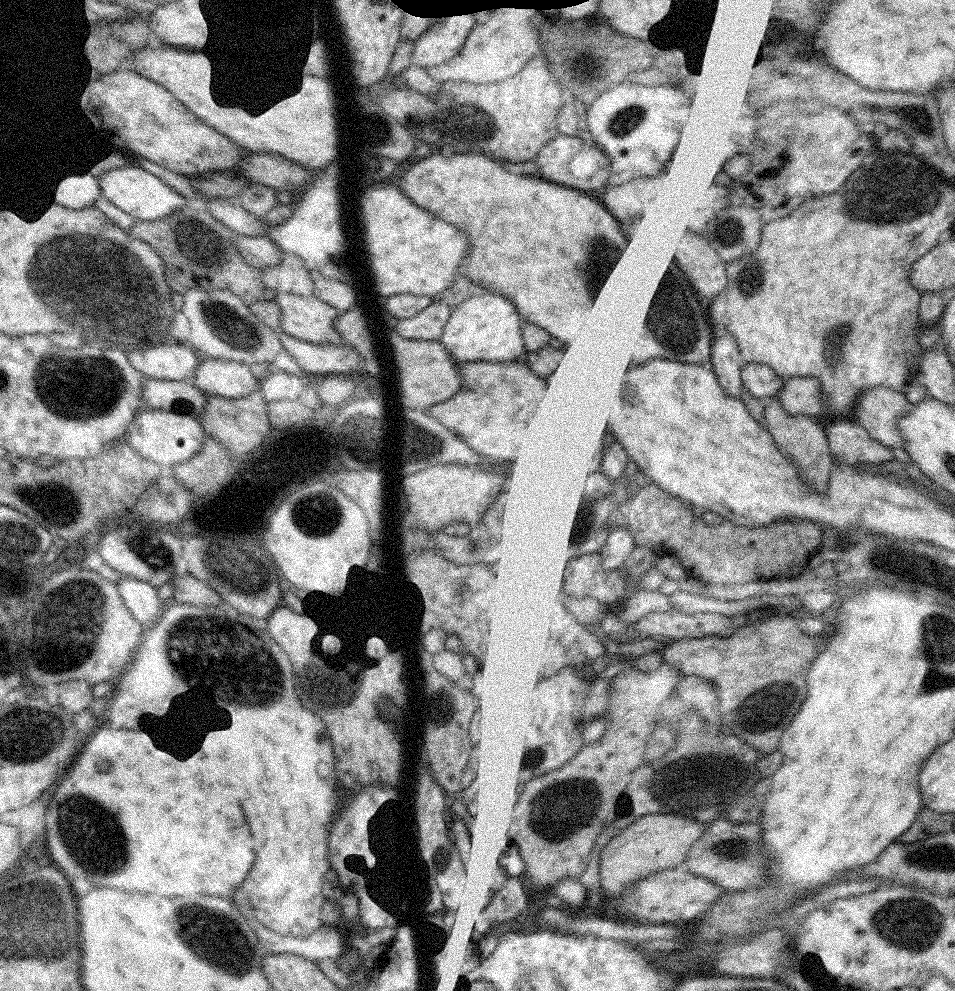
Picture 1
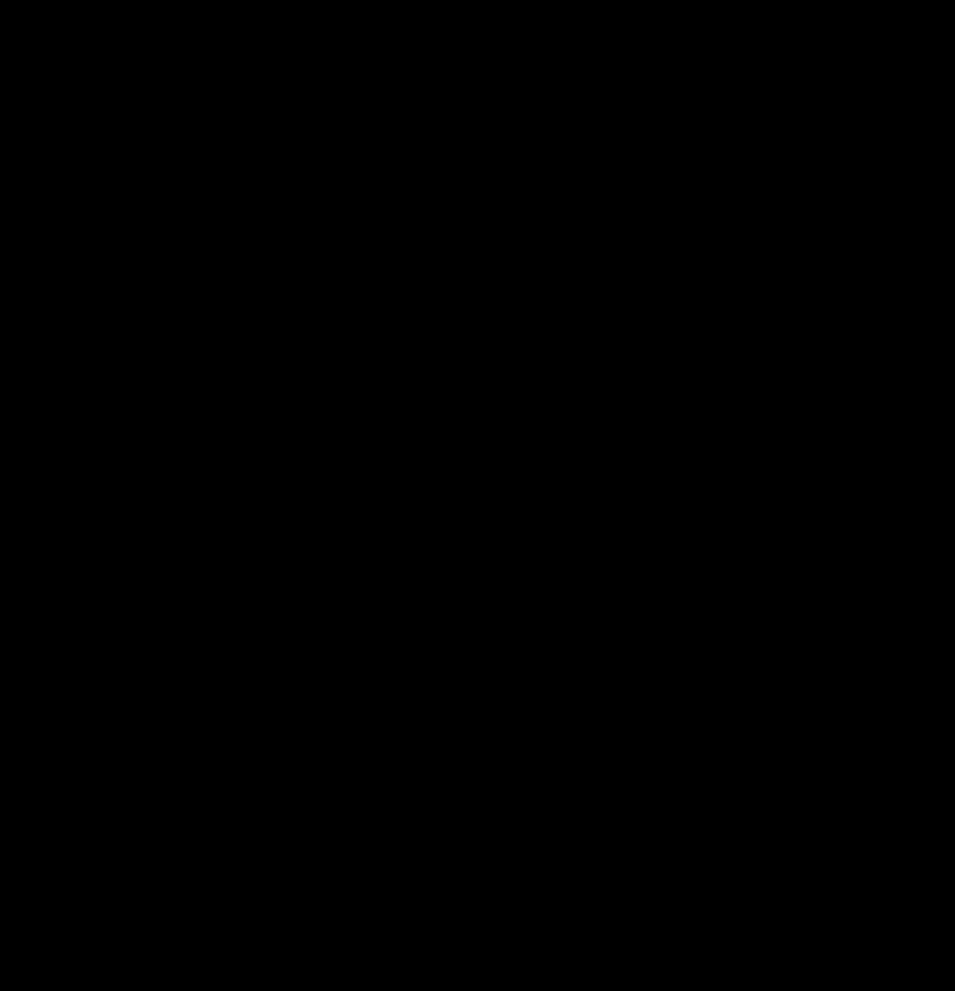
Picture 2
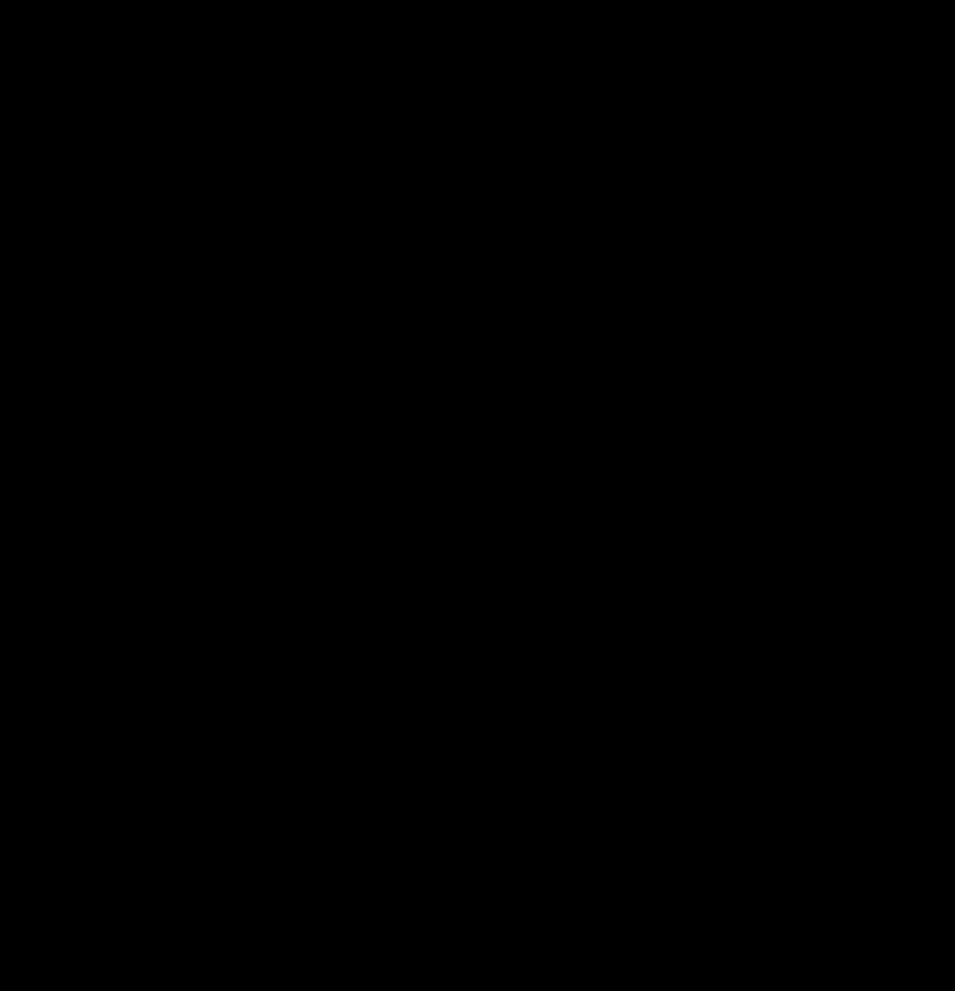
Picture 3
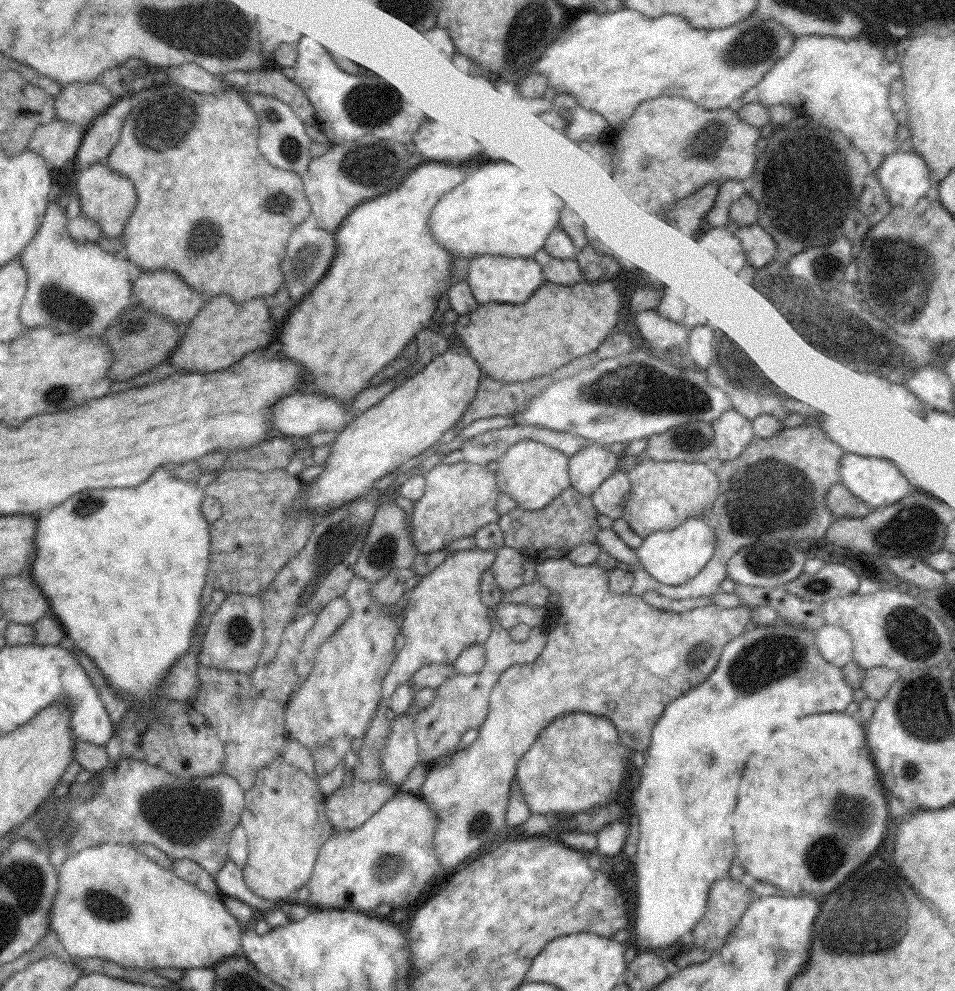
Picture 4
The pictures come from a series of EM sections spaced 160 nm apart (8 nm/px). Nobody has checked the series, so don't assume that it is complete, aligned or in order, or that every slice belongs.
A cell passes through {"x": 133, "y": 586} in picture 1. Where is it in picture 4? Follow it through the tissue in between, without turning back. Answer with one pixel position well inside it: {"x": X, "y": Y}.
{"x": 834, "y": 645}

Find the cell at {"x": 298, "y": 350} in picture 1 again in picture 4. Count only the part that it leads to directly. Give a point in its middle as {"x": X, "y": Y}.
{"x": 660, "y": 333}

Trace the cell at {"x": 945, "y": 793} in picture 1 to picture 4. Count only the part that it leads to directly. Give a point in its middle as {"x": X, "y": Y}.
{"x": 8, "y": 685}

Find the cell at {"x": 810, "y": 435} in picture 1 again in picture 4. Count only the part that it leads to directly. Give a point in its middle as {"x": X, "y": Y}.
{"x": 220, "y": 333}

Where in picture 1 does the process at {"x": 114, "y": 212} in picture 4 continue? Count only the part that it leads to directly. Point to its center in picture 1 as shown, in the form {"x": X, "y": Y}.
{"x": 942, "y": 265}

